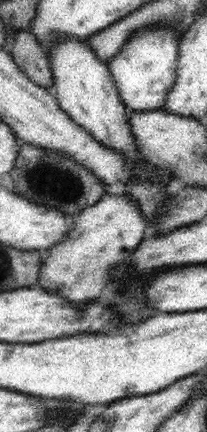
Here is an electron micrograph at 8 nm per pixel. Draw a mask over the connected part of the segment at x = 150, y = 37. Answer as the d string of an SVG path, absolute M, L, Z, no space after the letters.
M148 28L142 32L134 32L134 36L125 42L121 51L109 60L107 65L110 75L129 114L153 111L163 106L177 78L180 39L179 32L163 28Z

